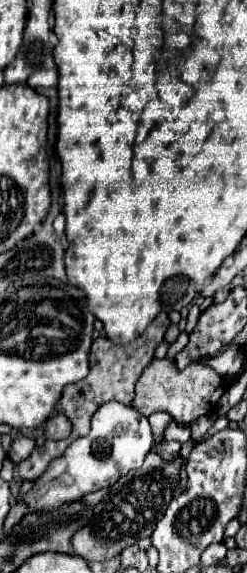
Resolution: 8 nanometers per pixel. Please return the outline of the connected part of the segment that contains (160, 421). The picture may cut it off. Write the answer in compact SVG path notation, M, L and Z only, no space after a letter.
M158 411L158 413L152 413L152 415L148 417L148 421L150 421L150 425L152 425L152 431L154 431L156 443L162 443L162 441L164 441L162 431L164 431L166 425L170 423L170 419L172 419L172 417L170 417L166 411Z

